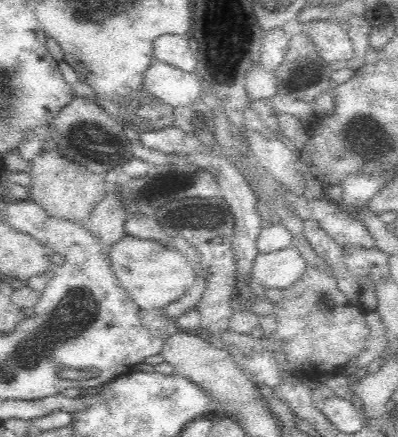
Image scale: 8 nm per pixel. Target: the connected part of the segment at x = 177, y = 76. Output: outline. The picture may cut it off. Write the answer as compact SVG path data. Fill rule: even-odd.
M152 59L143 72L141 88L172 106L188 106L201 98L200 75Z

